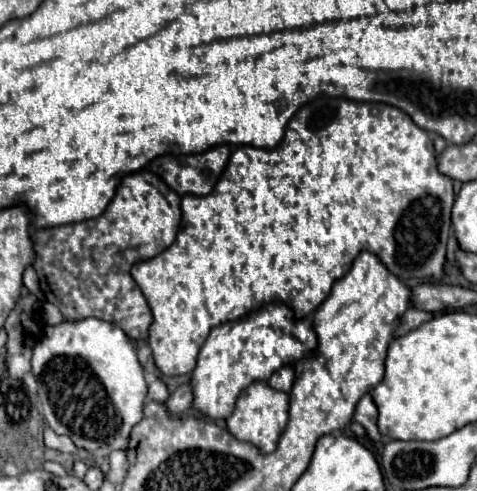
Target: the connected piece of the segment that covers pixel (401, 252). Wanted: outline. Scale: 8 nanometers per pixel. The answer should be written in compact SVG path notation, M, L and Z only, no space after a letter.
M319 96L319 100L307 102L291 118L283 146L277 146L275 150L239 146L233 150L229 164L211 194L183 196L183 200L181 200L183 222L181 222L181 230L179 230L175 242L167 250L157 254L155 258L137 262L133 266L131 276L137 282L139 290L143 292L143 296L149 302L149 308L153 312L153 322L149 326L147 340L149 340L151 352L153 352L153 358L155 358L155 366L165 376L179 376L179 374L191 372L195 368L199 348L207 340L213 326L247 318L249 314L257 312L269 304L285 304L293 310L297 320L307 318L327 298L333 282L349 272L353 260L363 250L375 254L379 258L379 262L385 264L385 268L391 274L395 274L397 278L401 278L403 282L415 282L415 280L423 280L423 278L439 280L443 276L443 266L445 266L445 248L447 248L447 238L449 238L449 228L451 228L449 216L451 216L453 200L455 200L453 180L447 178L445 174L439 174L433 140L429 138L427 130L419 128L403 110L383 104L383 102L355 102L355 100L331 98L331 96Z

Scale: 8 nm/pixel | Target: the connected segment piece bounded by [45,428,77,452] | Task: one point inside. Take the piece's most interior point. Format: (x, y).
(52, 440)

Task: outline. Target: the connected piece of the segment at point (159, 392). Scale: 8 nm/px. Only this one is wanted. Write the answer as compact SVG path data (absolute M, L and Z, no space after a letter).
M155 380L155 382L151 382L151 384L149 384L149 394L147 394L147 398L149 398L149 400L165 402L165 400L167 400L167 396L169 396L167 386L165 386L161 380Z

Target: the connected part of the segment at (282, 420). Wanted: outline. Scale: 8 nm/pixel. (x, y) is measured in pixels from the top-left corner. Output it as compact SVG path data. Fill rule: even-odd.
M253 382L245 388L235 404L233 414L227 418L227 430L241 442L249 442L261 450L261 454L271 454L277 448L277 440L287 426L289 394L273 390L267 382Z

